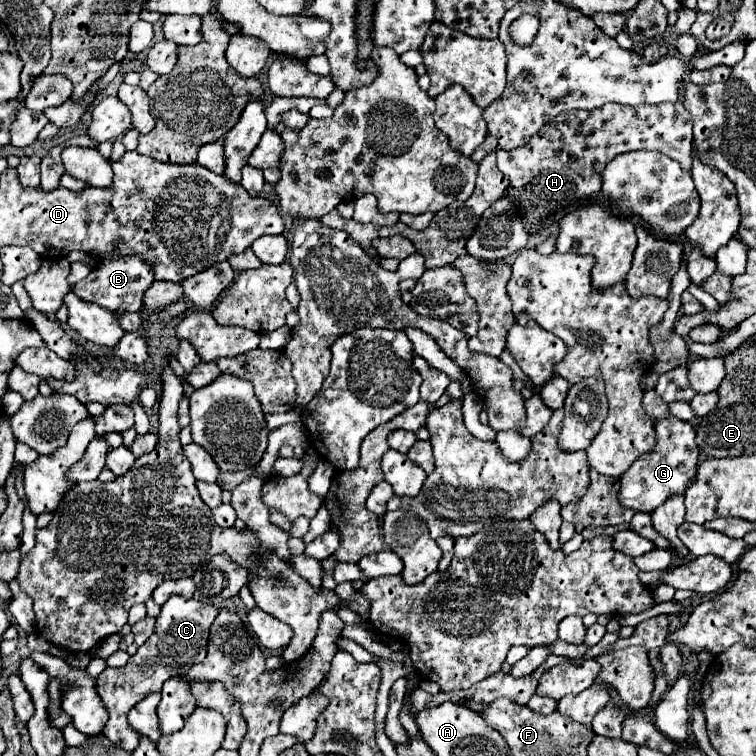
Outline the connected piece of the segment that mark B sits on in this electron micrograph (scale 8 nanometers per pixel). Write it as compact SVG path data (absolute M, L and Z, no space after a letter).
M138 255L130 257L118 257L118 259L106 259L96 267L96 283L94 283L94 271L74 285L74 293L78 299L86 303L96 303L112 313L140 313L144 303L144 291L154 283L154 269Z

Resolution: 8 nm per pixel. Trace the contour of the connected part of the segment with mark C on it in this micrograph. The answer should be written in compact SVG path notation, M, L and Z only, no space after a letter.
M172 595L164 605L160 615L156 617L156 629L148 637L144 645L138 647L138 651L129 657L124 667L106 667L98 675L98 695L102 697L104 707L110 713L110 721L104 729L104 735L120 745L126 751L136 749L140 735L128 725L128 711L132 705L142 701L146 695L162 691L164 681L176 675L184 675L192 665L200 663L206 657L206 645L208 645L208 633L210 625L216 619L218 609L210 603L202 603L196 599L184 599L180 595Z

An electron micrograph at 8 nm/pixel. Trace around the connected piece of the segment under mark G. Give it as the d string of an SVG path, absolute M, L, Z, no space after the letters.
M666 415L656 421L658 445L652 453L644 453L622 477L620 477L620 503L632 511L652 513L666 499L682 495L696 479L700 451L696 445L696 431L688 421L674 415Z

